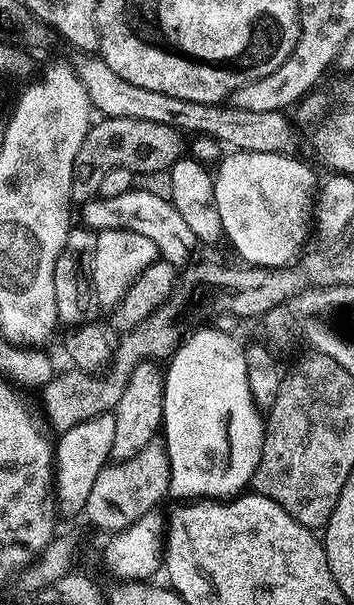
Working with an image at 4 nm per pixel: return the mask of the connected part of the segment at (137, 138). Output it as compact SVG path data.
M103 117L91 125L88 136L81 144L73 164L71 201L83 204L99 195L104 176L116 169L128 169L133 174L167 170L183 155L181 133L167 125L154 124L146 120L129 120L127 117Z

